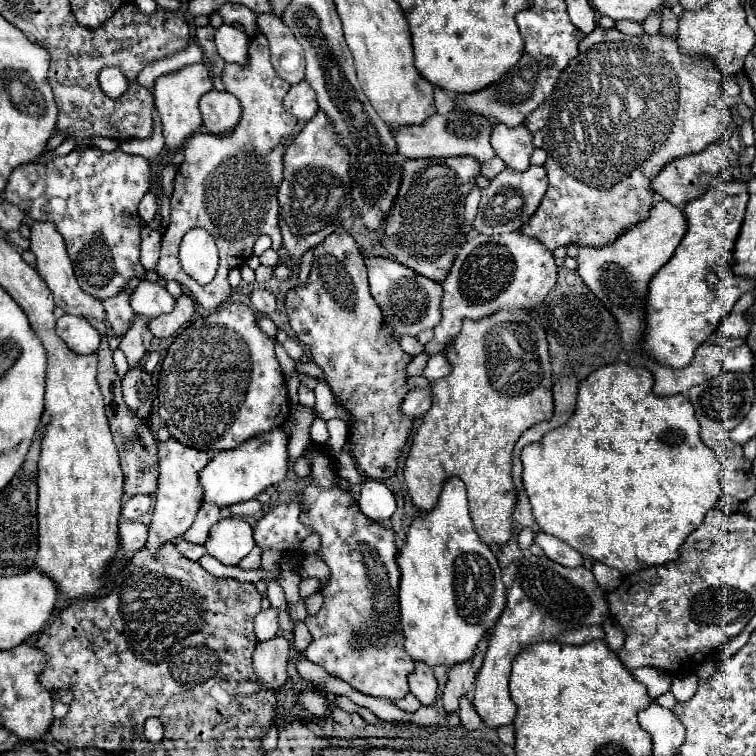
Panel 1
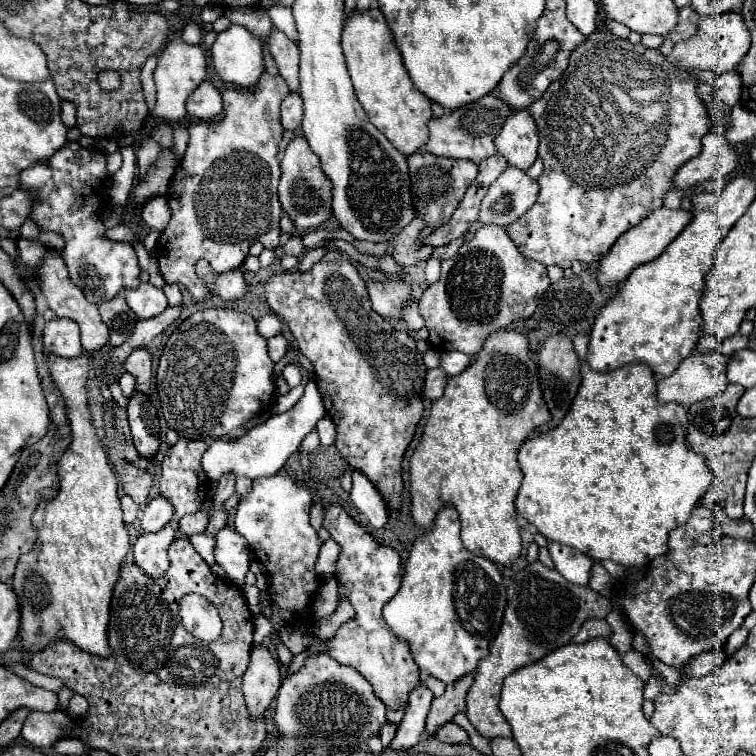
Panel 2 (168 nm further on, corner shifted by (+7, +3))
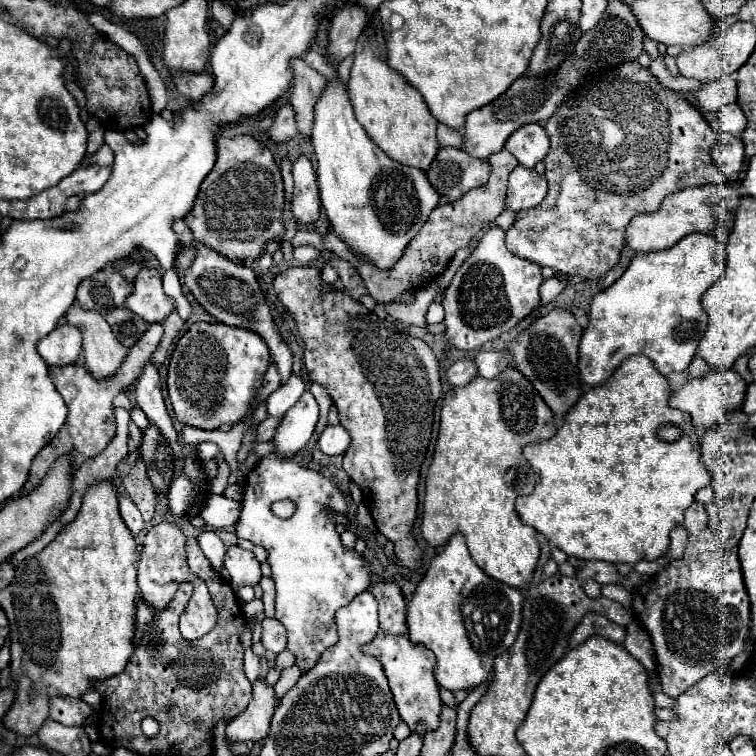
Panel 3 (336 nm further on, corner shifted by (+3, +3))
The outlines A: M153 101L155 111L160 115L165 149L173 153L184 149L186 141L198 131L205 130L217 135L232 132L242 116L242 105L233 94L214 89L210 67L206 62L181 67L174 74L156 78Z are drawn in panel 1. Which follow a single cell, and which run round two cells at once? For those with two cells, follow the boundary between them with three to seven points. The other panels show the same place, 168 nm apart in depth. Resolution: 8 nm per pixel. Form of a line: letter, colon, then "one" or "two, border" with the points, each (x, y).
A: two, border (213, 89), (208, 91), (198, 103), (203, 129)

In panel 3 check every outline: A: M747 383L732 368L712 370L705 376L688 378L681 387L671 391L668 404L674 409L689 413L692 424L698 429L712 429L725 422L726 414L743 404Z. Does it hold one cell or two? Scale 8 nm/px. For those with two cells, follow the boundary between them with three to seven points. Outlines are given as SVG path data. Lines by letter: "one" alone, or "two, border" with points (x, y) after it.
A: one

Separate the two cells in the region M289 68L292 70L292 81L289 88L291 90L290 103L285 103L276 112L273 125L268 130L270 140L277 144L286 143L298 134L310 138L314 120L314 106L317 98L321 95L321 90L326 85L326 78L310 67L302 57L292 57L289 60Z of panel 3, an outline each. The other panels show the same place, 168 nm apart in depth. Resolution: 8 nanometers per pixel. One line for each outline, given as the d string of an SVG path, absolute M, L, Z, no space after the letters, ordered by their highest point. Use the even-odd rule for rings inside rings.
M292 57L289 68L292 70L290 105L295 110L298 134L310 138L314 106L326 85L326 78L310 67L302 57Z
M285 103L276 112L273 125L268 130L270 140L277 144L283 144L298 135L298 126L295 110L290 103Z

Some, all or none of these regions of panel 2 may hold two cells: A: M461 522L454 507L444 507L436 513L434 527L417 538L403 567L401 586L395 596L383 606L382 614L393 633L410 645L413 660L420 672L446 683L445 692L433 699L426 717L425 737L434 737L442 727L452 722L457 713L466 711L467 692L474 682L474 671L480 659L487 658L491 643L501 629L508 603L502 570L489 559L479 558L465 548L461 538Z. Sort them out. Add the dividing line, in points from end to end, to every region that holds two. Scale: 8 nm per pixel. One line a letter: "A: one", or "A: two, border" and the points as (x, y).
A: two, border (473, 674), (461, 676), (446, 684)

